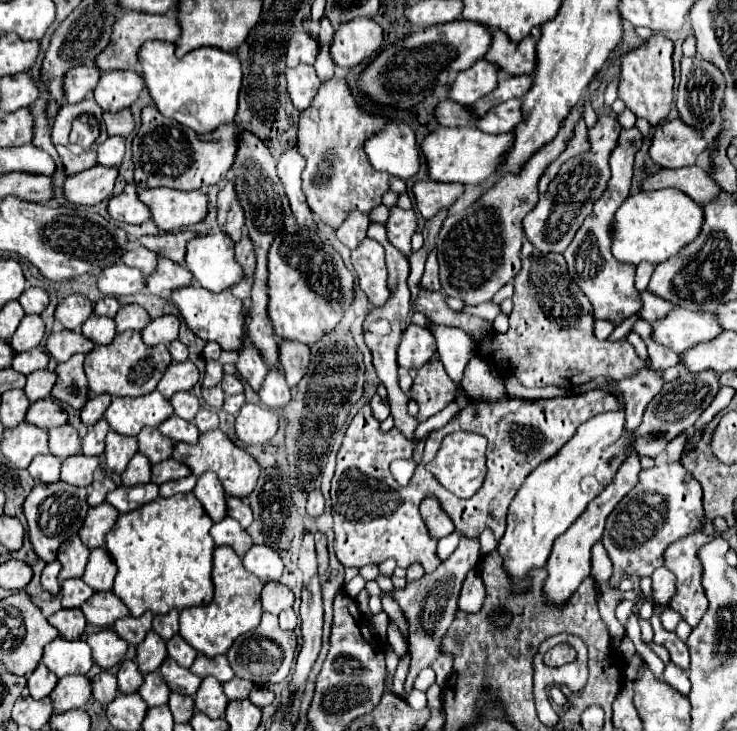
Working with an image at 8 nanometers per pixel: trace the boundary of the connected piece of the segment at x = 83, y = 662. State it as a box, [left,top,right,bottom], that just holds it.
[43,637,93,677]

